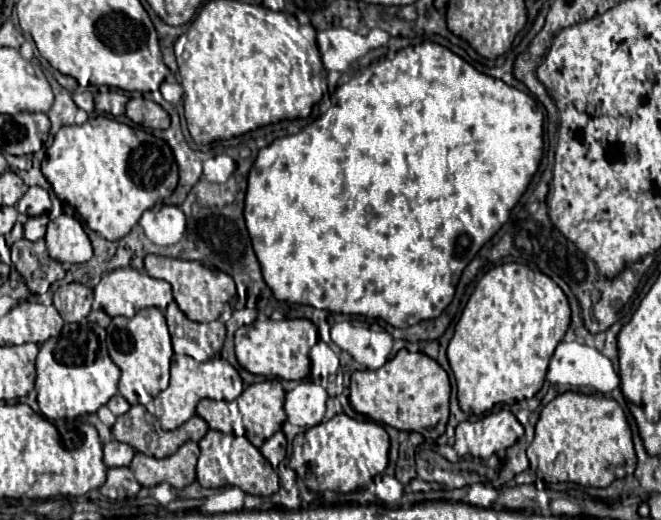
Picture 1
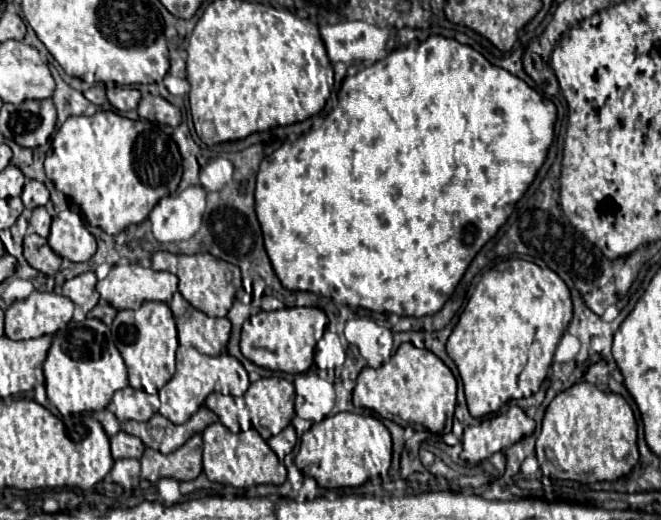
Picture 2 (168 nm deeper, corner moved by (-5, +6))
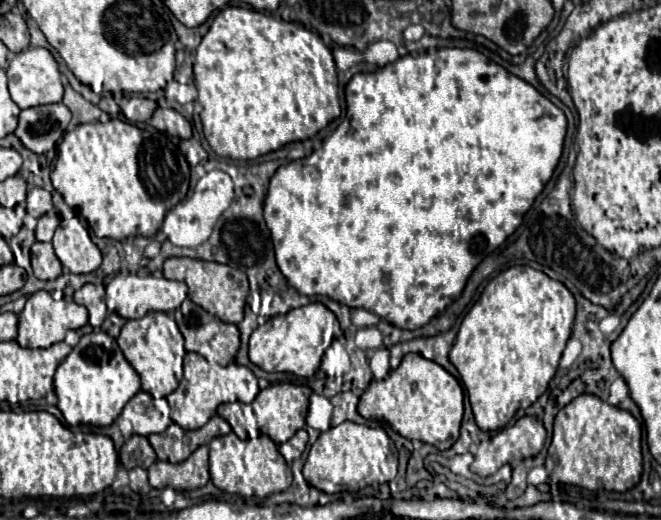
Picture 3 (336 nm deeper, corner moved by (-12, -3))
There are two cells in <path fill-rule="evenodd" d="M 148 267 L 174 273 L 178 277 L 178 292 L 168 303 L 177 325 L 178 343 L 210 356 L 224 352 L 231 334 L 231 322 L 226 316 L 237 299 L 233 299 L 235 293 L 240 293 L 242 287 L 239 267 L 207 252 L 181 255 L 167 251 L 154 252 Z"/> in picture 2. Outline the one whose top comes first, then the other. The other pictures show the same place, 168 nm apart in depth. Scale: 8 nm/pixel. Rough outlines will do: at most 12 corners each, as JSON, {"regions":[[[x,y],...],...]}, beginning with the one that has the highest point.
{"regions":[[[156,251],[148,267],[178,277],[178,292],[226,317],[239,267],[202,252]],[[180,292],[168,303],[178,343],[201,354],[226,350],[228,317],[209,317]]]}

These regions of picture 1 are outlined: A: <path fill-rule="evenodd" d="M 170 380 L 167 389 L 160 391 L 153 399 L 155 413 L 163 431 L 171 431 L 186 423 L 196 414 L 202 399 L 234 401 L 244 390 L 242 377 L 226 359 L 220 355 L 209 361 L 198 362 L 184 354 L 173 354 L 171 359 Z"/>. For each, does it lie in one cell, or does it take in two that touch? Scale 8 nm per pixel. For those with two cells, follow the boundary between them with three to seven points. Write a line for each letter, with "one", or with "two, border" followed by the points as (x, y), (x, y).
A: one

